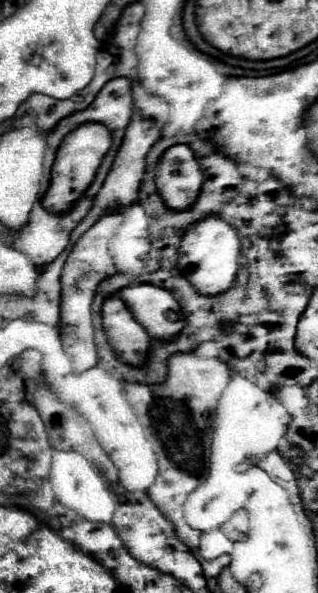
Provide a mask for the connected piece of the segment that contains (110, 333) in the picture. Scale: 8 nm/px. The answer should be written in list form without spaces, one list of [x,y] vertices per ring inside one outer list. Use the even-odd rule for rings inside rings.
[[[119,297],[105,299],[103,329],[109,345],[113,345],[113,351],[121,357],[121,363],[145,365],[145,353],[149,353],[151,339]]]

